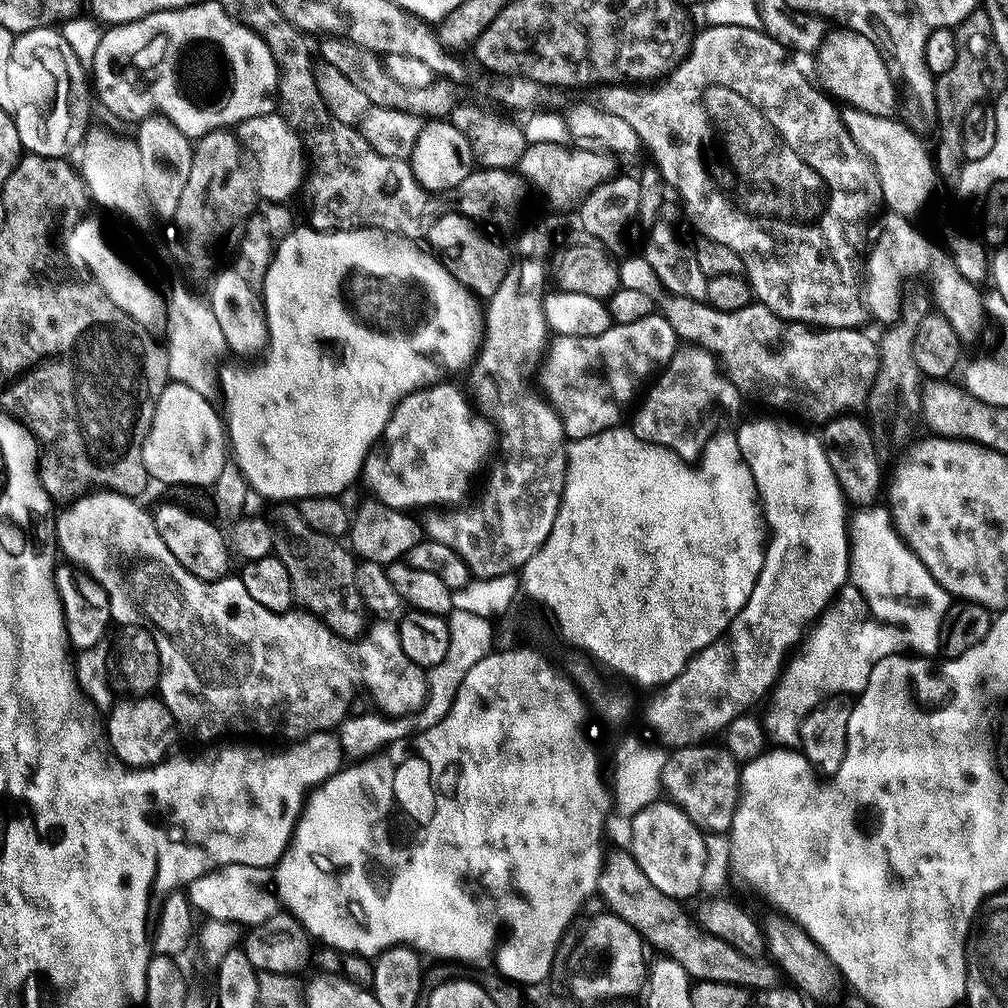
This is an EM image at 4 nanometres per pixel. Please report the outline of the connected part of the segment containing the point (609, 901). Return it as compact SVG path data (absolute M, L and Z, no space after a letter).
M631 851L612 852L603 857L595 891L604 899L603 906L609 913L624 919L641 937L645 945L657 948L658 953L678 962L693 981L713 980L738 984L749 990L767 990L777 987L778 972L771 963L746 958L746 954L730 946L722 938L700 927L695 919L688 917L685 905L673 896L662 894L638 866Z

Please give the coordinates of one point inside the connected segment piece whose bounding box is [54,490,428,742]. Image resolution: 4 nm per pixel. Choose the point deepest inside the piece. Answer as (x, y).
(227, 665)

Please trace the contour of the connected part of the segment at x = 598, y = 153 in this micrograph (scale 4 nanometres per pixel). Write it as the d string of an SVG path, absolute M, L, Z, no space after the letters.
M538 142L537 144L529 143L524 151L520 154L520 162L518 171L533 189L536 188L542 195L548 199L548 204L552 208L557 208L560 212L568 212L579 209L584 203L584 199L589 196L599 184L605 184L608 180L613 179L617 175L615 155L609 154L603 150L593 150L588 146L573 147L573 152L569 149L569 145L551 144L550 142Z

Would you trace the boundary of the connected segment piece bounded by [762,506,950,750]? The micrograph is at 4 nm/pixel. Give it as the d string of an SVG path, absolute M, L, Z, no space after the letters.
M887 507L861 508L855 514L857 516L852 516L850 520L850 551L858 552L860 577L855 582L846 583L811 625L798 651L785 663L779 678L772 685L768 709L762 715L767 739L784 750L792 750L799 745L802 722L823 700L830 696L863 692L866 682L870 682L874 666L882 662L882 658L903 652L932 658L940 652L940 627L950 603L948 592L938 586L926 566L922 566L920 559L897 536Z

